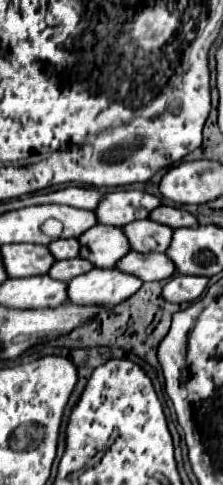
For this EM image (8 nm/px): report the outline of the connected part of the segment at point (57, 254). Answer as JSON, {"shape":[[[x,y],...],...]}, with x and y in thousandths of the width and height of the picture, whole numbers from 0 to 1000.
{"shape":[[[247,493],[238,501],[220,501],[220,518],[256,538],[318,534],[354,526],[354,497],[345,493]]]}

